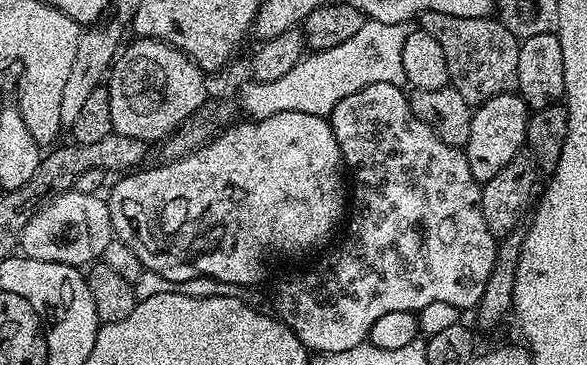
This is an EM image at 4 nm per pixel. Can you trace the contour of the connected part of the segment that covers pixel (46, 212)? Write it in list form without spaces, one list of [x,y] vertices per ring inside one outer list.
[[[65,190],[54,194],[27,220],[27,228],[23,228],[19,250],[22,255],[31,260],[47,260],[55,264],[67,264],[78,268],[86,267],[102,257],[107,244],[114,239],[108,201],[98,193],[83,193],[78,190]]]

